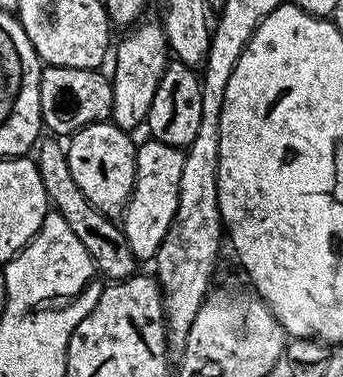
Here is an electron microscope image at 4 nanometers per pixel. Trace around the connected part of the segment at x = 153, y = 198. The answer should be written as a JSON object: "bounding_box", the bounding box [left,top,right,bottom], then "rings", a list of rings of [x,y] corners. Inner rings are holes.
{"bounding_box":[121,139,184,261],"rings":[[[152,139],[146,142],[136,148],[135,189],[121,216],[121,226],[129,241],[129,249],[133,249],[139,261],[154,260],[161,241],[165,241],[165,233],[169,233],[169,225],[177,213],[181,168],[184,165],[184,152],[180,148]]]}

